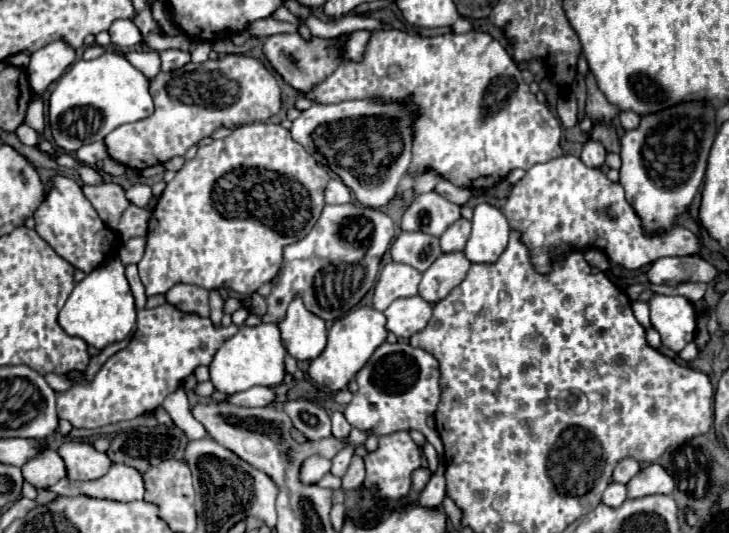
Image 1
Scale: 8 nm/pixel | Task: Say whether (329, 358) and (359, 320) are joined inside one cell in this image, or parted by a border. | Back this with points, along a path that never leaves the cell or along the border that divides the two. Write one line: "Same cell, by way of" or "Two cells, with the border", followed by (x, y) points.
Same cell, by way of (353, 352)

